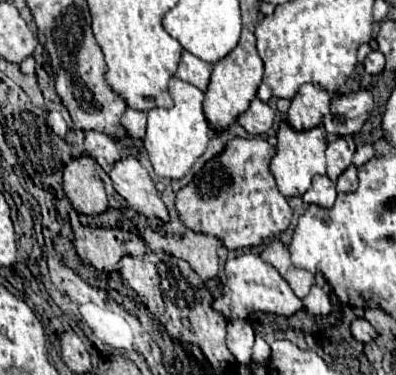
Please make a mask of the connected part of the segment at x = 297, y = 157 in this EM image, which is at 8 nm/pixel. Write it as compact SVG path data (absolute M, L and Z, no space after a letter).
M285 121L281 123L277 131L277 155L271 159L271 173L275 175L279 193L287 199L301 197L313 183L315 175L325 175L325 149L327 141L319 127L313 127L309 131L293 131Z

